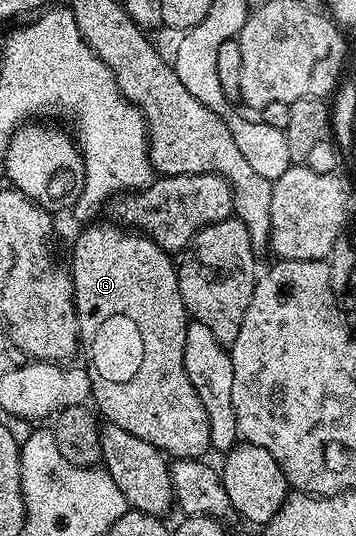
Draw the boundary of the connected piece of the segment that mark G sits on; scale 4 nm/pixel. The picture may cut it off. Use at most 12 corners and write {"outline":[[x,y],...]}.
{"outline":[[86,227],[68,272],[97,414],[211,450],[172,255]]}

